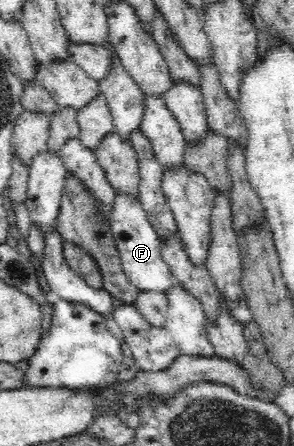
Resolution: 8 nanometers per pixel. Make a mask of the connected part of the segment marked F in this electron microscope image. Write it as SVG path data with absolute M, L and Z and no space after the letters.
M115 193L113 209L109 213L108 220L119 251L123 272L129 282L138 287L140 292L169 294L174 284L174 278L169 266L163 260L159 235L149 223L140 200L124 193L119 193L119 195Z

